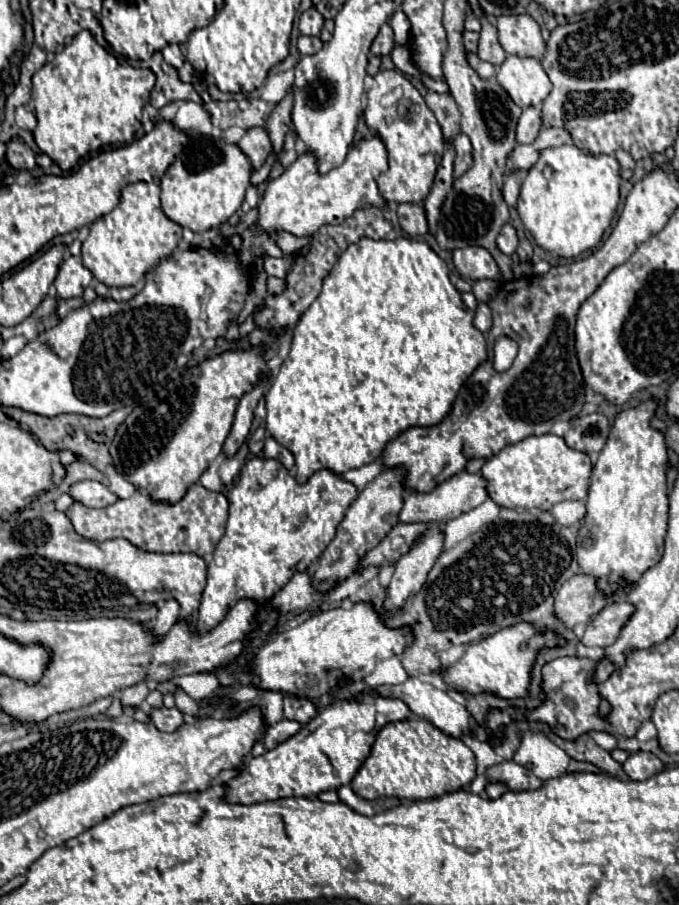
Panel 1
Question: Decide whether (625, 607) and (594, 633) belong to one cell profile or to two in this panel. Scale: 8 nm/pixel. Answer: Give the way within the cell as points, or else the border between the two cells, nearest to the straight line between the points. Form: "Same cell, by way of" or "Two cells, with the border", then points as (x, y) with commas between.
Same cell, by way of (607, 632)

